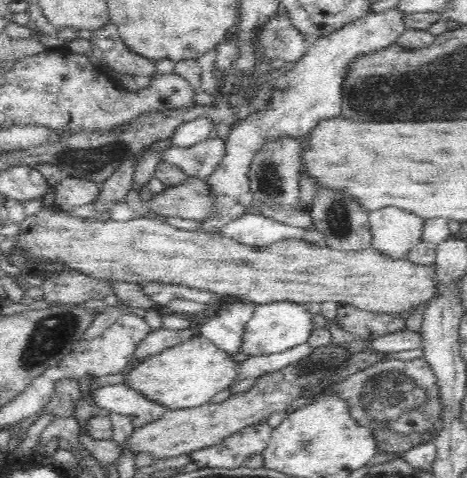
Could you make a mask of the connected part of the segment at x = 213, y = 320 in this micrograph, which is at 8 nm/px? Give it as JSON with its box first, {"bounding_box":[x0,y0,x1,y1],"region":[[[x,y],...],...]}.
{"bounding_box":[199,299,254,355],"region":[[[225,299],[216,313],[209,313],[199,322],[201,337],[212,342],[216,349],[234,355],[241,348],[242,330],[250,320],[254,305],[242,301],[232,303]]]}

